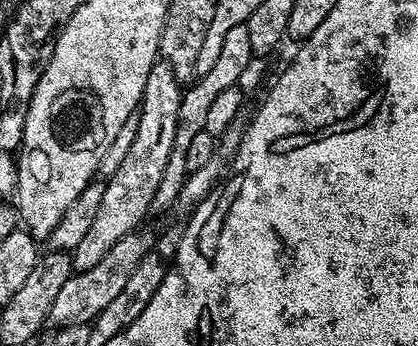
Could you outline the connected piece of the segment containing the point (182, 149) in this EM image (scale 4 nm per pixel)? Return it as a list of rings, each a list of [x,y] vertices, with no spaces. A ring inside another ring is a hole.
[[[246,24],[232,28],[225,35],[221,53],[217,56],[217,61],[213,64],[213,68],[209,68],[209,72],[198,75],[184,89],[183,99],[181,100],[181,108],[177,108],[177,136],[173,136],[173,152],[169,152],[169,164],[165,164],[165,173],[161,175],[161,184],[157,184],[157,192],[151,201],[151,210],[167,210],[172,205],[178,203],[179,193],[185,184],[189,173],[187,168],[187,157],[189,156],[189,144],[193,140],[193,136],[197,136],[197,132],[205,130],[205,120],[209,113],[209,108],[213,105],[214,98],[221,92],[225,92],[225,88],[233,88],[240,81],[238,78],[242,76],[243,69],[253,61],[253,48],[249,41],[249,28]]]

